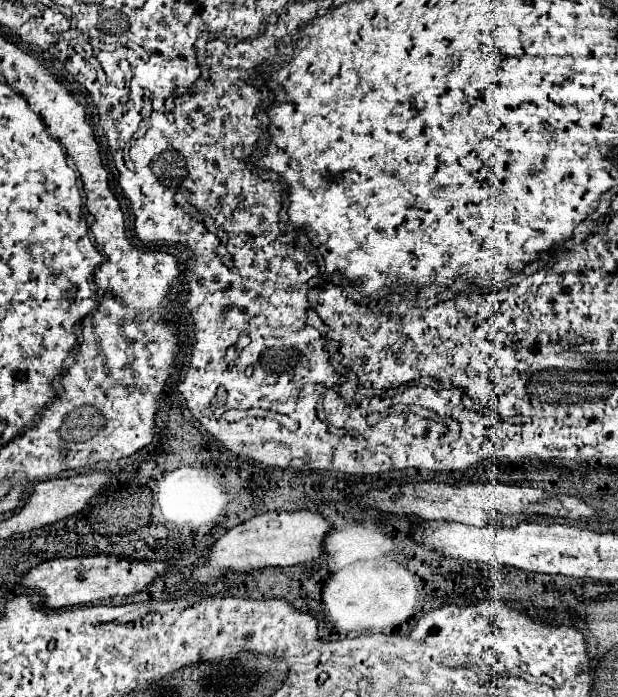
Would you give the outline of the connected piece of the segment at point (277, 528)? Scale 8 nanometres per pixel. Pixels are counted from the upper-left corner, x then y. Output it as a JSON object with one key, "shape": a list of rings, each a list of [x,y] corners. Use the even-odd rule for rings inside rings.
{"shape":[[[275,509],[263,515],[257,515],[225,533],[211,549],[205,563],[199,563],[193,571],[193,577],[201,583],[215,581],[223,577],[227,569],[239,573],[261,569],[261,567],[291,567],[299,563],[313,561],[323,555],[323,539],[331,531],[331,523],[317,511],[283,511]]]}

